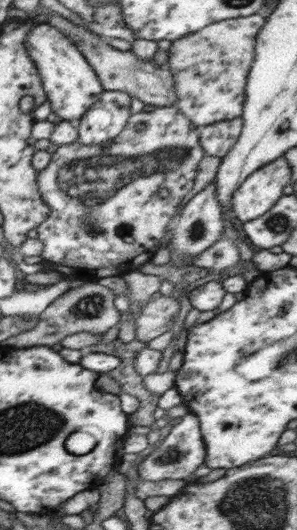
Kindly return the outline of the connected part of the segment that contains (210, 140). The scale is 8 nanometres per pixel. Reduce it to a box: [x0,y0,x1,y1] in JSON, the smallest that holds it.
[199,117,243,157]

